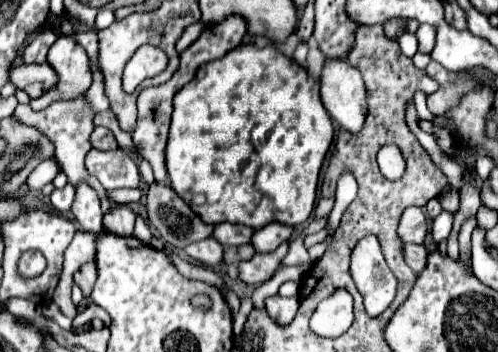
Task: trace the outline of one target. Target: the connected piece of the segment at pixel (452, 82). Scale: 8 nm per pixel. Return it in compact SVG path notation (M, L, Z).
M430 61L424 71L428 77L440 83L440 89L427 96L427 107L434 116L444 114L452 105L458 105L460 97L478 85L478 81L470 75L450 73L436 61Z

